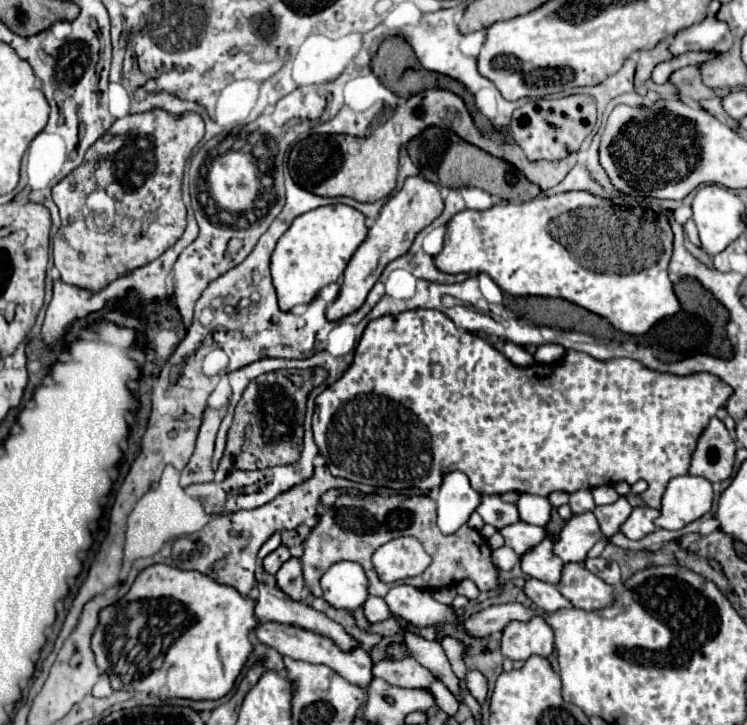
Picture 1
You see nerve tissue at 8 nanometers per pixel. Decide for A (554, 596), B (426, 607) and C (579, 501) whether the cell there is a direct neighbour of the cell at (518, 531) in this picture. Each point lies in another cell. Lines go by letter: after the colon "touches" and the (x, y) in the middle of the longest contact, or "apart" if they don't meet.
A: apart
B: apart
C: apart

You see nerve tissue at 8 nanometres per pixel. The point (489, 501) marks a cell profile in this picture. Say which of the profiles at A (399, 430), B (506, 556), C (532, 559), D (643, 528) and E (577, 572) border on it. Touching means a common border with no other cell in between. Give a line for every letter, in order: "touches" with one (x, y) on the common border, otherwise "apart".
A: touches (491, 494)
B: apart
C: apart
D: apart
E: apart

